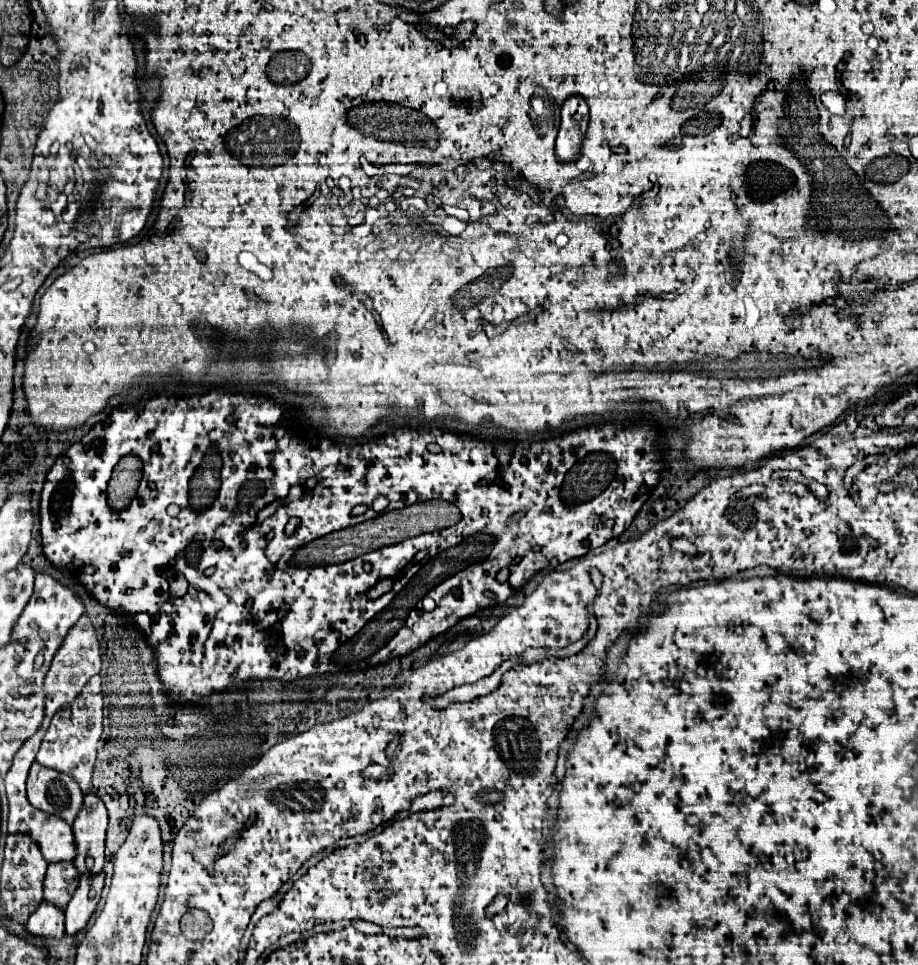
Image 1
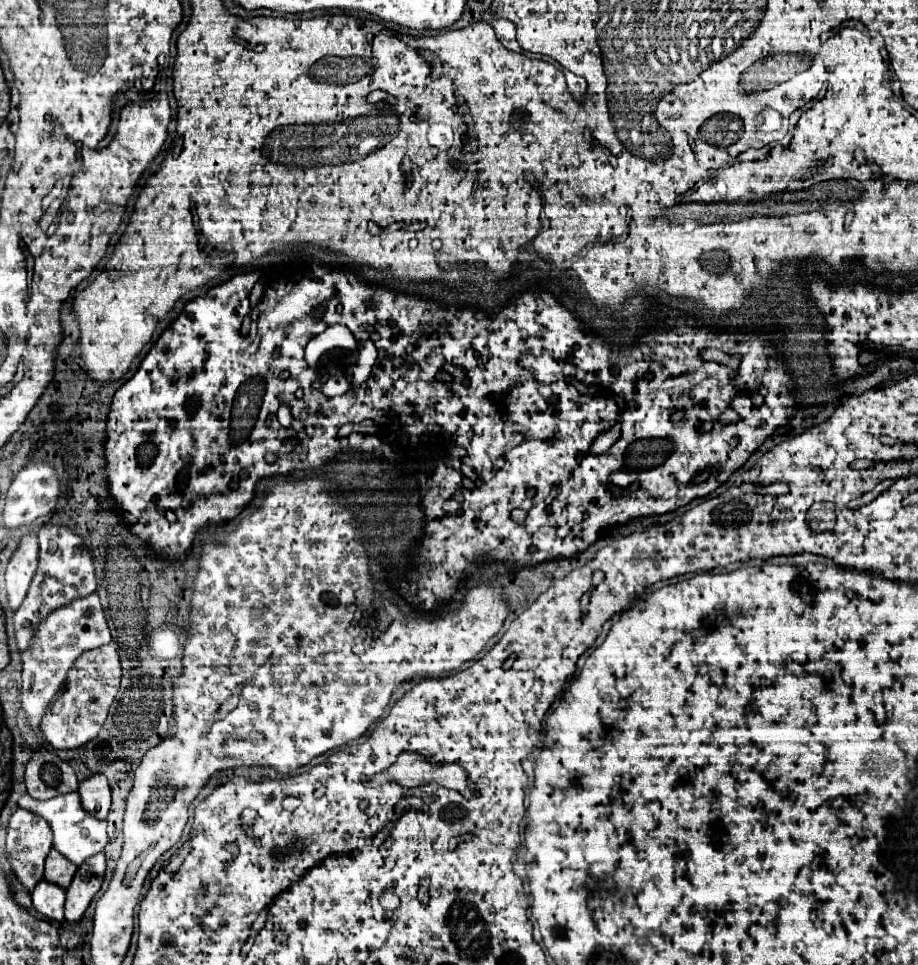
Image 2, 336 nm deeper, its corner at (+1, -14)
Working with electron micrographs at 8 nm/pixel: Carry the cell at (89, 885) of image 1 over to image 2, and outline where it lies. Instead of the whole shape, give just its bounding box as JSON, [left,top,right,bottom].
[64,853,106,923]

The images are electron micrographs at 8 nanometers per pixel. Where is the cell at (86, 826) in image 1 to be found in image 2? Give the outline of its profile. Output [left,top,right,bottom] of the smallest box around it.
[78,773,110,819]

